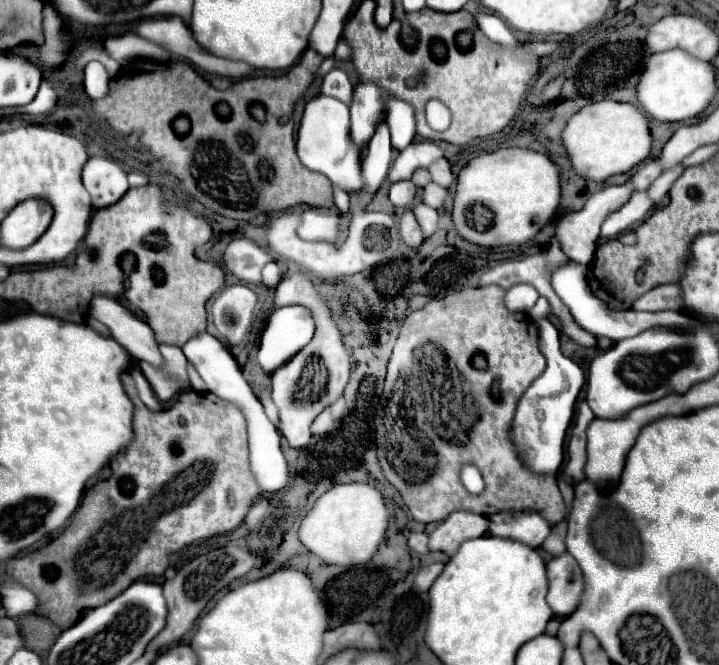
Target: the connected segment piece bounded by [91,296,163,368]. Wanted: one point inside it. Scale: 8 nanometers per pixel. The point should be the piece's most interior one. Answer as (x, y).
(134, 335)

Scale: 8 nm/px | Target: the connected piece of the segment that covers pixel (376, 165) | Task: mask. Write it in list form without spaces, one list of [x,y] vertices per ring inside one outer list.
[[[381,122],[377,126],[375,136],[367,144],[367,152],[361,164],[361,176],[365,176],[365,188],[361,192],[375,194],[381,186],[381,182],[387,178],[387,170],[391,164],[391,142],[389,142],[389,130],[387,124]]]

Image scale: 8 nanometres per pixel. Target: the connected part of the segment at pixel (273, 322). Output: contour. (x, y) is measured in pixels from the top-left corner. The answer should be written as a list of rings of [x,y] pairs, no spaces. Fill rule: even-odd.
[[[303,306],[277,308],[261,334],[257,360],[265,372],[273,372],[289,358],[293,358],[315,332],[313,318]]]

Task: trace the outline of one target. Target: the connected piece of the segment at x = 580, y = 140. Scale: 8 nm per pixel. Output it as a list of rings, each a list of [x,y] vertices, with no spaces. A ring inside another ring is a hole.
[[[601,100],[581,108],[573,114],[561,132],[561,140],[573,170],[593,182],[603,182],[613,174],[629,172],[635,164],[645,160],[651,150],[649,124],[643,112],[633,104]]]

